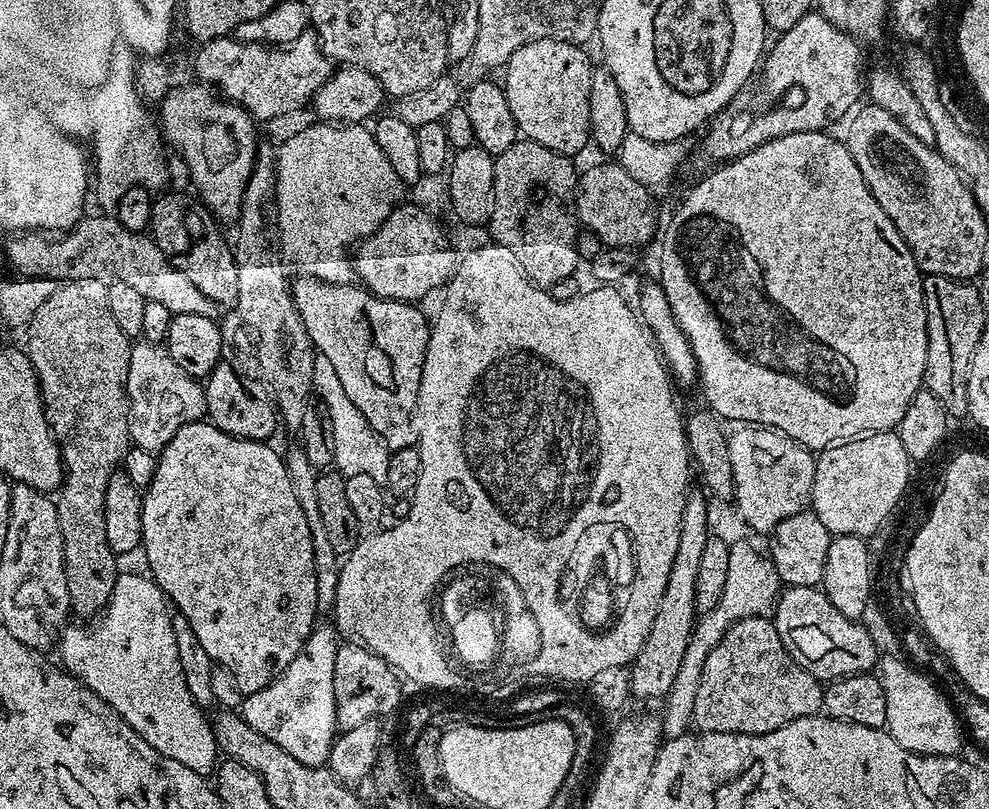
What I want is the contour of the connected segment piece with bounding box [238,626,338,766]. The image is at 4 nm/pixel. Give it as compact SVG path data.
M317 626L306 638L302 650L282 670L280 677L270 686L243 697L244 705L238 708L244 721L258 734L270 738L274 746L282 746L286 754L298 758L298 762L324 766L336 741L336 706L334 704L334 658L338 647L335 627Z

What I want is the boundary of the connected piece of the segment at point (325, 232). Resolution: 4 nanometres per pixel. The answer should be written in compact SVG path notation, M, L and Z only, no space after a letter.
M315 123L294 133L276 152L276 217L280 251L285 261L297 268L297 273L324 280L327 284L351 284L354 264L347 244L355 245L379 230L384 219L397 207L402 185L394 170L390 170L386 154L378 150L378 142L363 123Z

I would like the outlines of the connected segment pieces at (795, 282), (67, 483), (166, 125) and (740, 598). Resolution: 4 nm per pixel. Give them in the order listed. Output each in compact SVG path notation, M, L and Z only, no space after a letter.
M827 131L799 132L798 134L786 134L782 138L774 138L746 154L742 154L737 160L729 160L721 163L709 176L704 176L684 196L680 209L672 216L668 229L664 232L664 245L660 248L660 277L658 283L663 288L670 302L672 316L675 317L682 331L688 338L688 344L692 347L692 353L696 358L696 371L698 373L698 388L704 391L704 400L709 409L720 417L721 421L736 420L740 424L762 424L766 428L776 428L784 432L790 438L794 438L803 448L809 450L823 450L831 448L833 444L842 444L845 440L854 440L858 436L867 436L870 432L891 432L899 429L902 418L906 414L906 406L914 398L914 394L921 391L924 383L924 371L926 370L926 350L928 349L928 331L926 330L926 306L924 305L924 276L920 267L916 265L914 254L910 246L902 238L902 234L894 226L892 219L878 206L874 194L866 186L862 178L862 170L854 162L847 143L843 139L835 140L828 136Z
M94 278L70 280L59 288L39 306L37 313L26 327L28 348L26 355L40 381L40 397L44 400L44 413L52 435L60 446L64 463L64 483L55 497L58 510L58 526L62 530L64 547L64 569L66 586L70 590L71 611L80 616L103 613L114 595L118 569L118 557L106 542L106 482L110 482L113 472L123 461L130 447L128 435L128 391L126 378L130 366L133 341L118 327L106 303L108 285Z
M191 82L185 88L169 87L168 93L163 100L159 101L160 122L162 136L169 144L180 151L180 156L184 159L184 164L188 167L188 172L192 175L192 184L195 195L199 197L205 208L212 213L217 221L232 220L239 221L242 210L242 194L246 194L246 182L252 173L252 167L256 161L256 140L257 121L245 110L241 104L234 104L230 100L225 100L223 96L217 94L209 85L203 82Z
M751 542L733 544L730 552L730 570L727 571L726 588L718 606L710 613L701 615L692 630L690 646L686 646L686 658L682 658L682 666L674 678L674 686L670 686L667 696L663 697L664 716L662 715L662 732L669 740L685 735L690 728L690 697L698 690L698 682L702 674L702 666L706 658L710 658L710 650L718 646L722 634L734 626L742 618L751 616L768 616L776 607L777 599L782 591L780 576L772 565L771 559L764 556Z

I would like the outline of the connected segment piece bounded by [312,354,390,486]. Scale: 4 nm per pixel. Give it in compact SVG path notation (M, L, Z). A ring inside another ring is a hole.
M319 354L314 358L312 390L326 406L326 411L330 414L330 422L334 426L335 471L345 478L354 474L366 474L369 478L374 478L374 482L383 486L386 482L386 466L390 450L384 445L374 426L366 422L362 410L358 410L358 406L350 402L346 389L342 387L342 381L338 378L338 374L334 374L334 366L330 366L330 358Z

